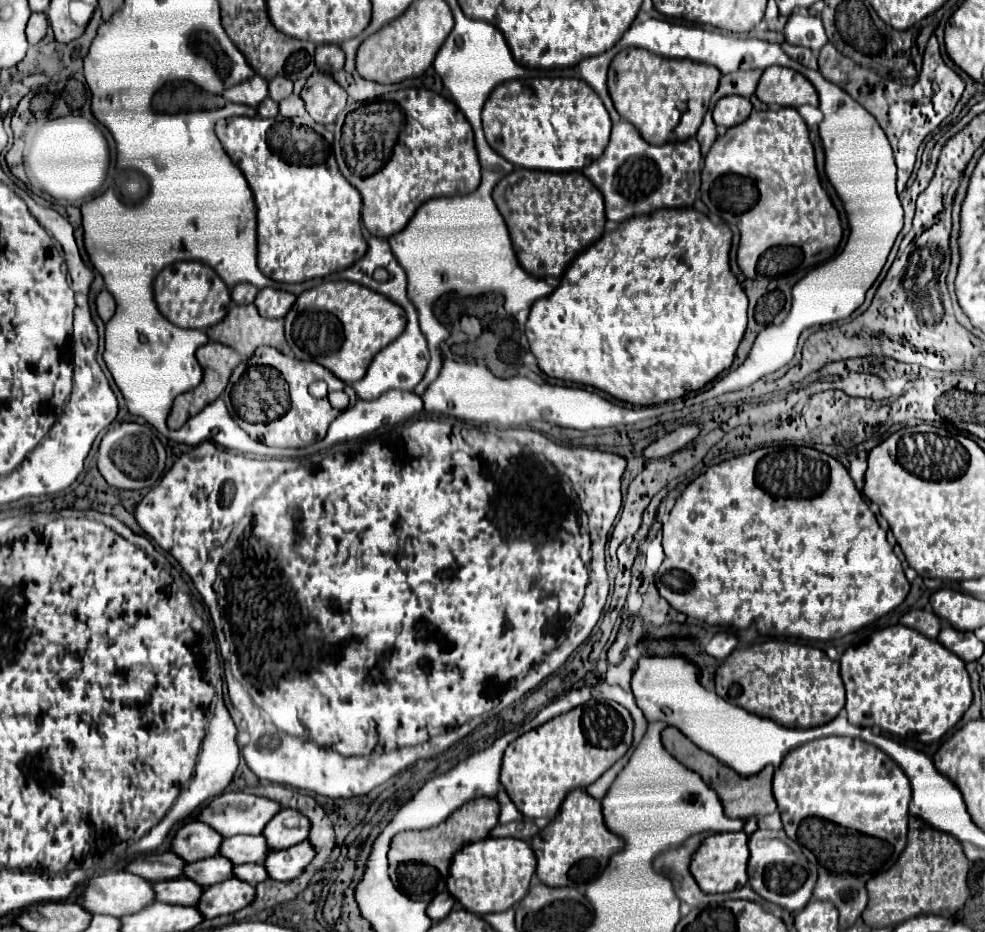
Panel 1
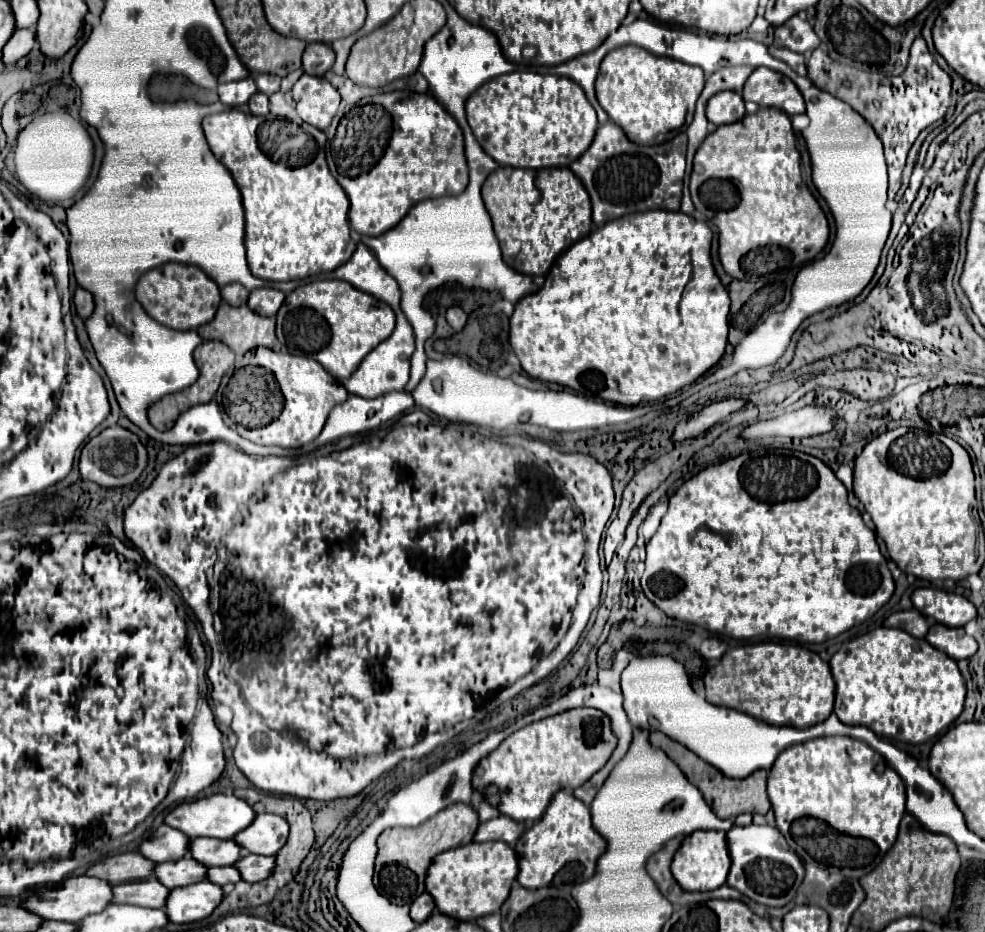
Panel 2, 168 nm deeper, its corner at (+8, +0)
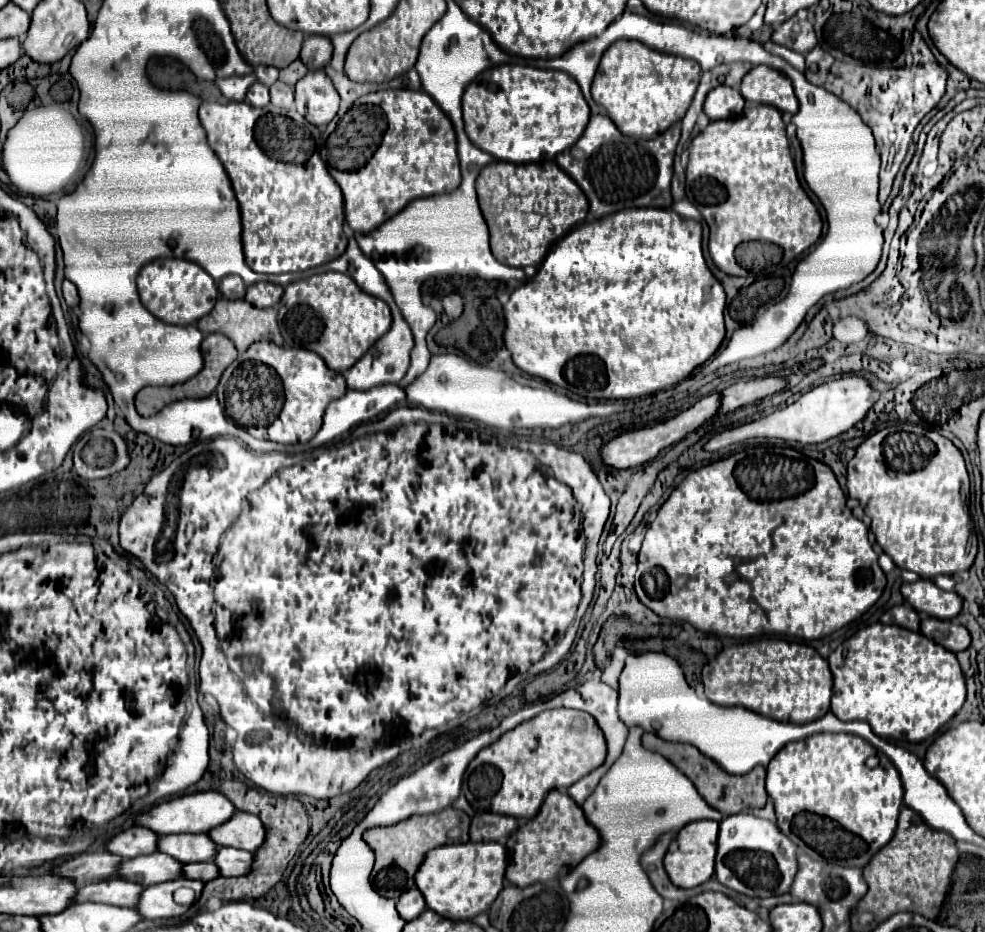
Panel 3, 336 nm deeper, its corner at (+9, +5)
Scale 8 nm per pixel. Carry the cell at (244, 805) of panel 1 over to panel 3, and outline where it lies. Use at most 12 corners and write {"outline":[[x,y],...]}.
{"outline":[[218,791],[176,797],[134,823],[156,835],[206,833],[234,815]]}

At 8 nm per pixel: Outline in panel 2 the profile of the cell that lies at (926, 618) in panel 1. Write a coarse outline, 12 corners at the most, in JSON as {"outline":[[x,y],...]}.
{"outline":[[919,610],[897,612],[887,624],[925,638],[929,620]]}

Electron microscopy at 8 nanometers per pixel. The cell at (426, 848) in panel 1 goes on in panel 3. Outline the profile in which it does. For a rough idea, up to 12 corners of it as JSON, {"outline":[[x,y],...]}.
{"outline":[[452,807],[374,827],[364,841],[382,887],[414,887],[424,855],[466,843],[470,817]]}

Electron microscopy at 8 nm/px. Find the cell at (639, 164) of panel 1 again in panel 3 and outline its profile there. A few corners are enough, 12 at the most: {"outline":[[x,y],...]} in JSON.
{"outline":[[592,115],[556,163],[590,219],[672,207],[680,127],[650,141]]}

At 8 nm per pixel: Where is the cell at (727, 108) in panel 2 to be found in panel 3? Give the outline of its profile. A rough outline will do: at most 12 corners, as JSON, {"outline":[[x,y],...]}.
{"outline":[[722,85],[706,95],[710,121],[738,117],[740,91]]}

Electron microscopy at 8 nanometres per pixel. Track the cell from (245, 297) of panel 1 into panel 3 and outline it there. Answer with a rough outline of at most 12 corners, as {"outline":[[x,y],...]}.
{"outline":[[236,275],[224,277],[218,291],[226,299],[244,299],[246,285]]}

